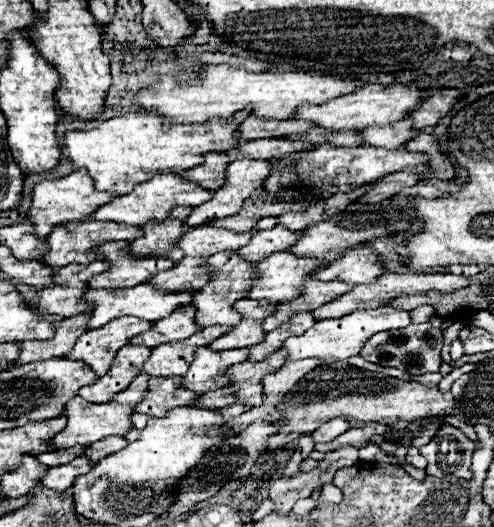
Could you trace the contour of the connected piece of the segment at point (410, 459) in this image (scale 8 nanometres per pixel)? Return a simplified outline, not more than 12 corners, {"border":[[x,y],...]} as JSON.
{"border":[[408,448],[406,462],[414,468],[426,468],[426,458],[418,448]]}

